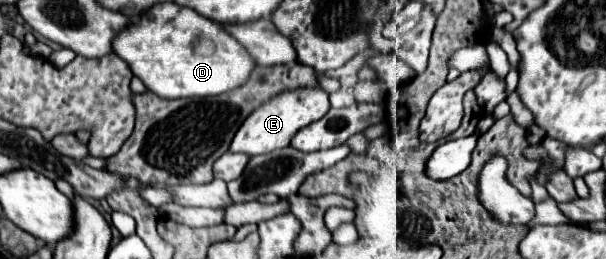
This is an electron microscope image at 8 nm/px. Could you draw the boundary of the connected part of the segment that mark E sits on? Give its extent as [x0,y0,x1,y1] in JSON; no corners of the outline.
[230,88,330,156]

